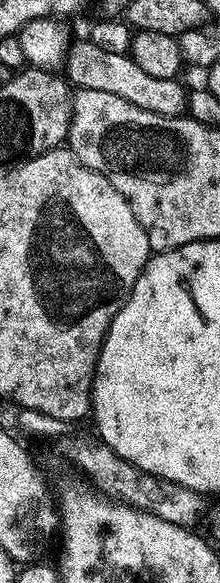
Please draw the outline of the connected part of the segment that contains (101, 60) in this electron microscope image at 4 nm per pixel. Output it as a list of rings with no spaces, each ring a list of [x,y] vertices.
[[[89,42],[74,43],[66,57],[66,68],[66,79],[76,89],[105,90],[105,94],[117,94],[119,98],[125,98],[125,102],[133,102],[133,106],[141,106],[141,110],[149,110],[153,114],[188,115],[188,89],[183,89],[178,79],[153,78],[145,74],[145,70],[141,70],[141,66],[137,66],[137,62],[133,62],[130,55],[101,50],[101,46],[93,46]]]

